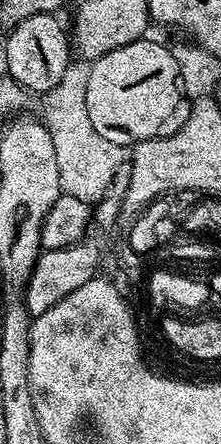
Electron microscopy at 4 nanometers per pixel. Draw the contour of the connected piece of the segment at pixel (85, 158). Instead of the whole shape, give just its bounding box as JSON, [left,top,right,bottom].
[40,57,127,205]

